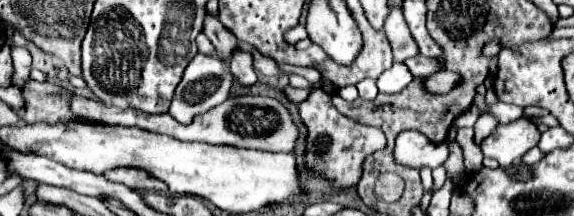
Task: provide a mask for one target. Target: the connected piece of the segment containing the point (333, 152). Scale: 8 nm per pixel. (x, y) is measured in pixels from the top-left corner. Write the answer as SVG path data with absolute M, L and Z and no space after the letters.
M311 91L305 101L297 105L299 117L307 127L305 145L305 169L315 177L325 179L331 189L349 189L359 183L363 175L363 161L369 153L385 147L385 135L377 127L367 127L353 123L353 119L341 115L333 103L331 95L325 91Z

